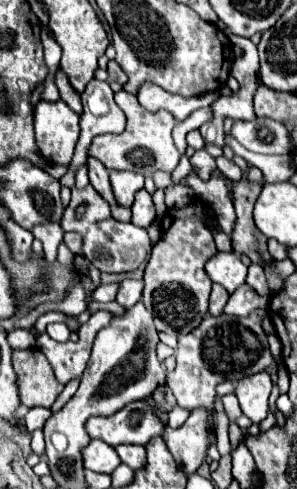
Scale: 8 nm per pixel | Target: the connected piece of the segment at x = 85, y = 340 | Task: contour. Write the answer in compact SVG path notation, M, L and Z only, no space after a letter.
M103 310L94 313L92 317L83 324L83 327L81 327L80 342L60 344L60 342L52 340L48 334L38 336L36 346L38 346L40 352L44 352L44 356L48 358L48 362L50 362L52 368L54 368L56 378L58 378L62 384L68 384L70 380L82 376L82 372L84 372L86 364L88 364L90 350L92 350L92 344L94 344L98 330L107 326L112 316L113 314Z

